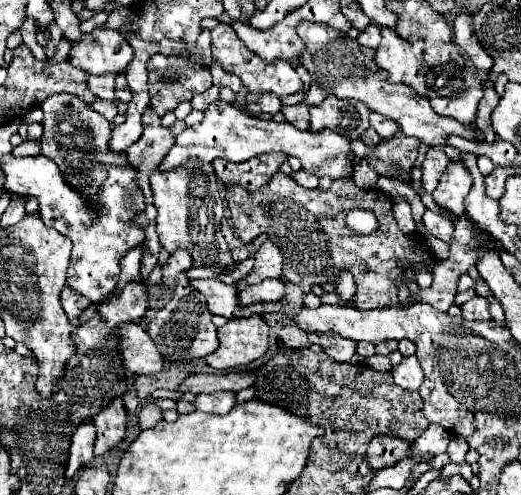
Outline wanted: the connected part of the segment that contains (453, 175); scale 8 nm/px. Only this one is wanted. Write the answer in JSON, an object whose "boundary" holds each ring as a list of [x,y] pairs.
{"boundary":[[[450,162],[446,172],[442,174],[438,188],[432,192],[438,206],[446,208],[454,216],[464,214],[464,198],[472,188],[472,176],[460,162]]]}

